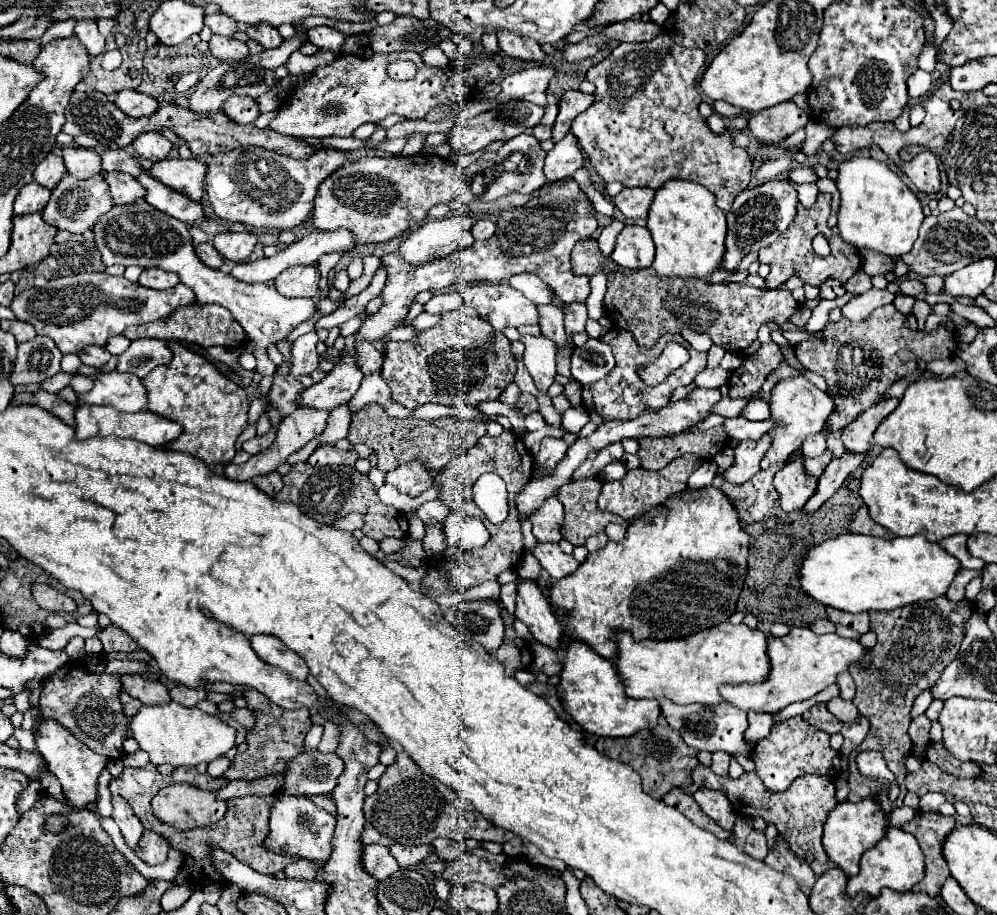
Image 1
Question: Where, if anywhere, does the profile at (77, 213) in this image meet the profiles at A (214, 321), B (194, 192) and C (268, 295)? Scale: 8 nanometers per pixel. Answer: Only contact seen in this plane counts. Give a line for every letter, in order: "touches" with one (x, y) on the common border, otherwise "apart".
A: apart
B: apart
C: touches (101, 215)

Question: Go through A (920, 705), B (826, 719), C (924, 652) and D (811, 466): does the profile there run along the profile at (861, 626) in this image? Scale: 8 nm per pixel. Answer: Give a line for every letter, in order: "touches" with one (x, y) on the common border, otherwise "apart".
A: apart
B: apart
C: touches (869, 620)
D: apart

